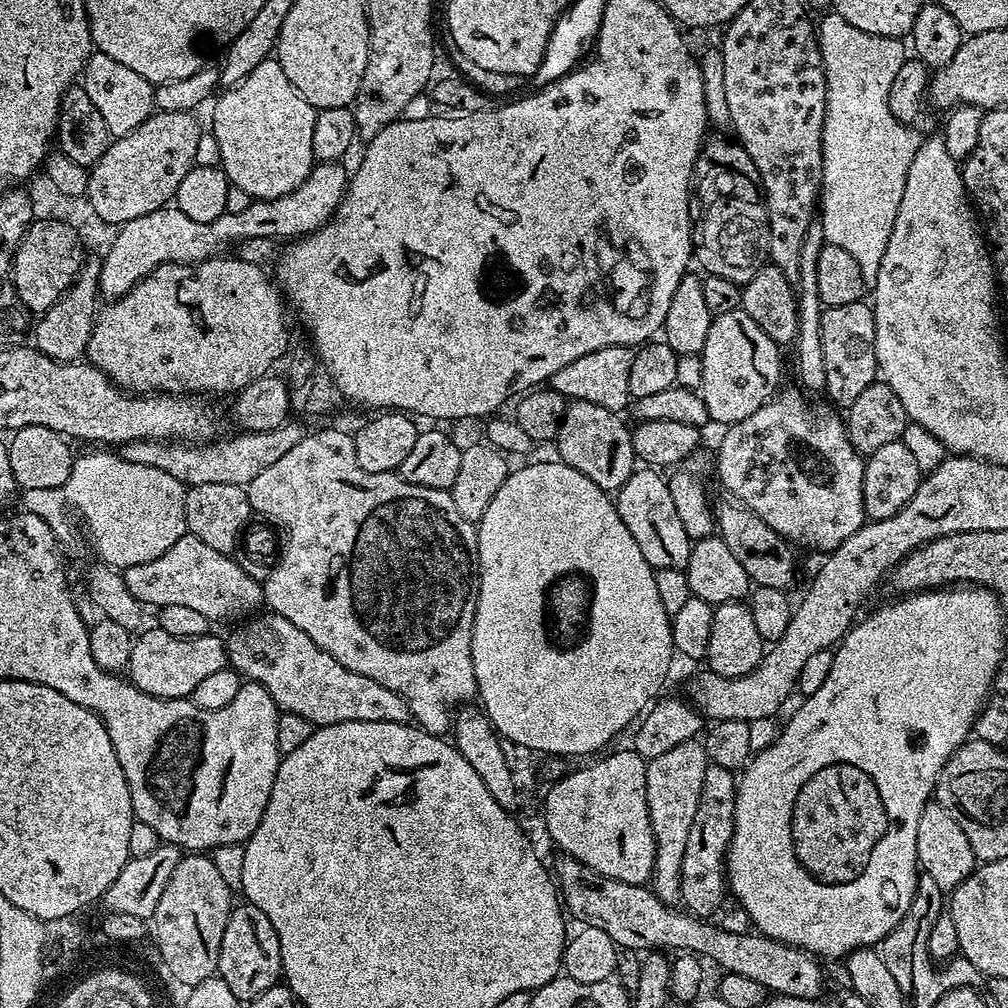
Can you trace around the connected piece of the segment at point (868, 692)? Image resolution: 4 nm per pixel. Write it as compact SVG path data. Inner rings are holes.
M945 586L927 592L913 592L911 594L901 595L900 600L896 600L893 604L884 604L877 612L872 612L868 617L857 619L849 628L844 639L836 645L831 653L832 665L828 668L828 673L824 676L824 681L805 698L800 704L800 709L793 714L788 720L788 725L779 729L776 740L772 744L766 746L760 752L755 753L749 759L746 767L739 773L738 783L736 786L736 801L734 802L734 834L730 838L730 846L728 847L728 855L726 857L726 884L736 895L735 903L743 908L747 914L751 927L755 929L761 936L768 936L772 940L780 940L783 944L792 944L804 951L812 953L817 958L825 958L824 956L840 956L847 958L851 952L856 952L860 948L871 948L879 945L880 941L886 938L886 934L893 932L902 922L902 918L906 918L906 914L910 910L910 902L916 893L916 881L918 879L918 865L916 863L916 847L918 846L918 817L921 816L922 810L933 799L936 791L936 779L939 778L940 772L946 766L949 758L969 739L970 733L973 731L976 718L980 711L983 710L986 701L989 699L990 693L994 688L996 672L1000 668L1000 664L1006 658L1004 652L1004 612L1000 609L1002 603L1001 597L993 592L991 588L981 588L979 586Z

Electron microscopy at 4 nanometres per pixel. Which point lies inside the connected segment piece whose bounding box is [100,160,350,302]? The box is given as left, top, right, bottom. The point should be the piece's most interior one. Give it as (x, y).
(166, 237)

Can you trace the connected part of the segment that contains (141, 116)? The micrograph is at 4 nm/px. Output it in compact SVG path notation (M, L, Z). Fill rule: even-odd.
M93 51L92 55L85 60L82 87L86 90L90 102L94 102L98 114L102 114L109 137L130 134L138 126L142 126L142 122L146 122L146 118L154 111L156 102L154 85L146 78L142 78L142 74L122 66L122 62L114 62L110 54Z

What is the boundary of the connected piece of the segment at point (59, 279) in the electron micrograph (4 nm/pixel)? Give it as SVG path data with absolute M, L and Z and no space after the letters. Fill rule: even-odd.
M33 219L28 225L28 233L16 251L16 259L12 265L12 284L20 296L20 301L29 313L42 314L69 288L80 268L86 263L84 256L85 241L80 240L66 222Z

